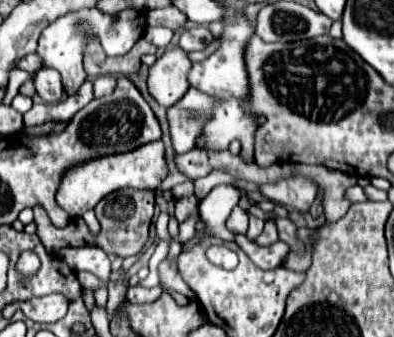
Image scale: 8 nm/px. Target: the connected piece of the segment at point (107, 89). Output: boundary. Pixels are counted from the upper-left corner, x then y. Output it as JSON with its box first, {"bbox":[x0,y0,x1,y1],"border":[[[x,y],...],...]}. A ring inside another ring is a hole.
{"bbox":[93,76,117,98],"border":[[[97,76],[93,84],[95,84],[95,98],[101,98],[101,96],[107,96],[115,90],[117,78],[115,76]]]}

